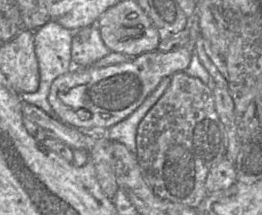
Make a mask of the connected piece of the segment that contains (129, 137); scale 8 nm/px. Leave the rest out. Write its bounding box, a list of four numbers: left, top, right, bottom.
[106,77,171,153]

